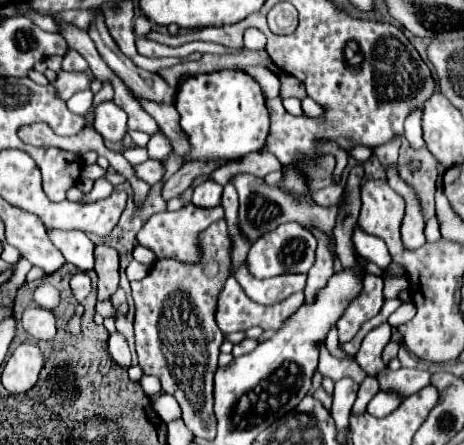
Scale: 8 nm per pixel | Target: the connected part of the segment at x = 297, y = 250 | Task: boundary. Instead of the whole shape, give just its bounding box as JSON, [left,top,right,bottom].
[246,223,316,279]

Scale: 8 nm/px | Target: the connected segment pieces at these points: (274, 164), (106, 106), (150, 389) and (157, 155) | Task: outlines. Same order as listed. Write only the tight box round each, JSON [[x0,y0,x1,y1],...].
[[212,149,282,185],[94,103,128,143],[140,375,160,395],[146,135,172,161]]

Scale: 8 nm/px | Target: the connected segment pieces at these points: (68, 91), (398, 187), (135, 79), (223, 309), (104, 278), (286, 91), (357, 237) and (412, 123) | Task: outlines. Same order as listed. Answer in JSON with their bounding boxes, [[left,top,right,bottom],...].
[[52,69,94,101],[386,166,426,249],[88,17,176,105],[216,277,304,335],[94,245,120,301],[278,71,307,100],[352,227,392,269],[404,109,424,149]]

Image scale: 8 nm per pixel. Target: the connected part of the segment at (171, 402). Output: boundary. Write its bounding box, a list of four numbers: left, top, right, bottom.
[154,395,181,423]

